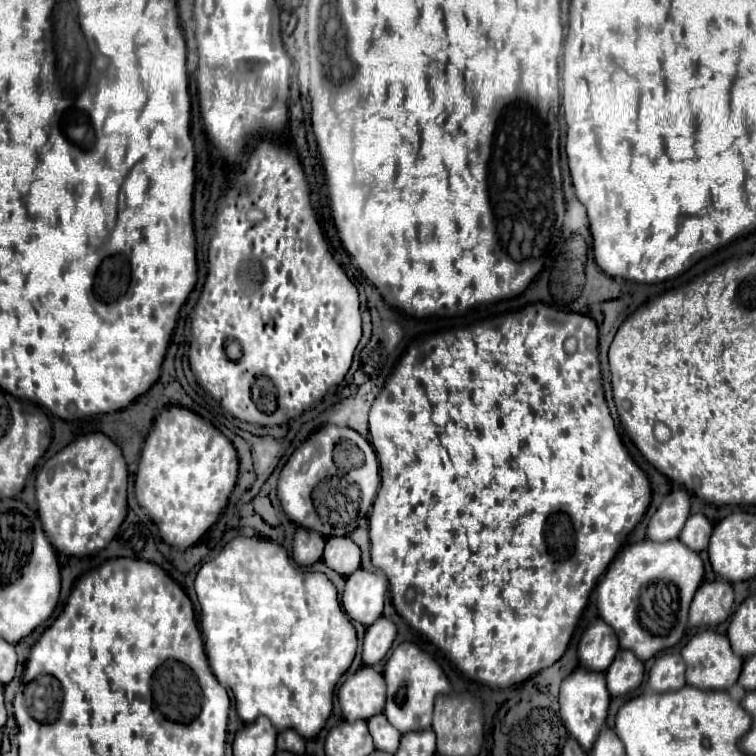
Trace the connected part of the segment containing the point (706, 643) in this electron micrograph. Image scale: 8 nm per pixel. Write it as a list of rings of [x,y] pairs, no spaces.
[[[703,631],[697,633],[683,649],[681,649],[683,661],[687,665],[687,683],[699,689],[729,689],[731,685],[737,683],[741,667],[743,667],[743,659],[737,657],[731,651],[729,639],[725,635],[719,635],[715,631]]]

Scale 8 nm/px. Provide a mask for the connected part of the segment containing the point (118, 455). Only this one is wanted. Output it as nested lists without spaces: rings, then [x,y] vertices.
[[[89,433],[75,439],[41,467],[35,481],[35,497],[39,507],[37,511],[45,535],[59,553],[73,557],[87,557],[95,555],[97,551],[105,549],[111,543],[111,539],[115,537],[117,529],[121,527],[127,515],[127,475],[129,475],[127,463],[123,459],[121,449],[103,433]]]

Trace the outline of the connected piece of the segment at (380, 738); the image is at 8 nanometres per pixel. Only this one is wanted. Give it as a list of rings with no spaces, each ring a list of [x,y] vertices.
[[[383,713],[371,717],[367,721],[367,725],[369,725],[369,733],[373,737],[373,743],[375,743],[377,751],[385,751],[385,753],[395,753],[397,751],[401,733],[397,733],[397,729],[393,729],[393,725],[389,725],[389,721]]]

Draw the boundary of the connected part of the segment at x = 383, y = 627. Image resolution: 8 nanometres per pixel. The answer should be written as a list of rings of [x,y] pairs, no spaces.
[[[379,617],[371,627],[367,627],[365,641],[363,641],[363,663],[377,665],[393,645],[397,635],[397,627],[387,617]]]

